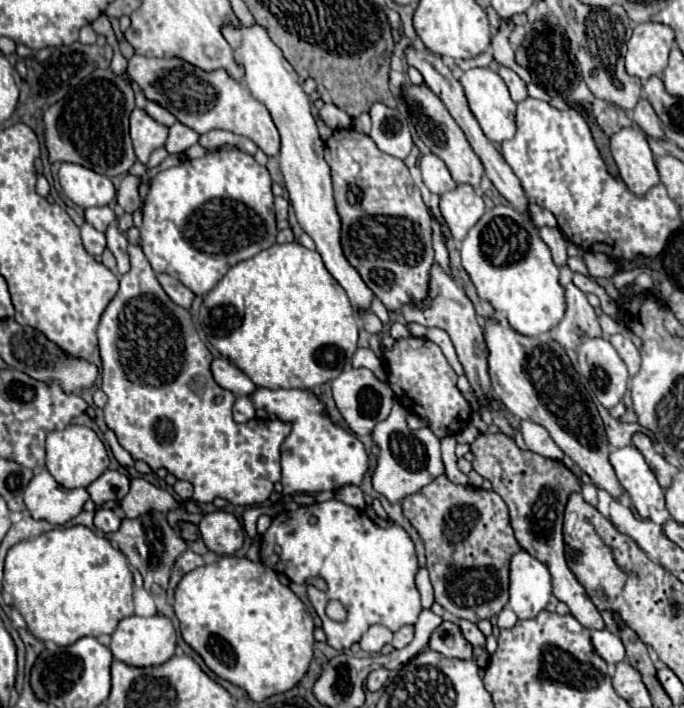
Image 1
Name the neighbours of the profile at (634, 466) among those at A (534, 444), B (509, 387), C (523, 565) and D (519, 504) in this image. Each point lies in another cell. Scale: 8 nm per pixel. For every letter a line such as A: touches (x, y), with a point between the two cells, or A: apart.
A: apart
B: touches (615, 472)
C: apart
D: apart

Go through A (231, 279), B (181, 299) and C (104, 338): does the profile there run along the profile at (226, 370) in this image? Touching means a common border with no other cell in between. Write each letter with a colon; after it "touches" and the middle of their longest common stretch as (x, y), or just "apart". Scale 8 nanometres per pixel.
A: touches (238, 368)
B: apart
C: touches (217, 382)

